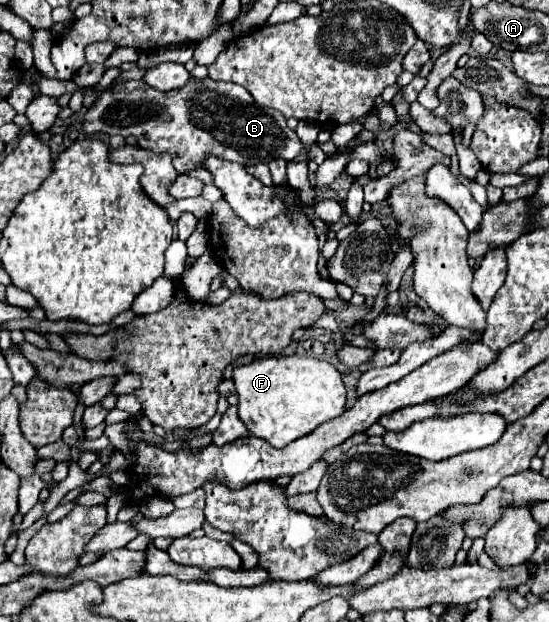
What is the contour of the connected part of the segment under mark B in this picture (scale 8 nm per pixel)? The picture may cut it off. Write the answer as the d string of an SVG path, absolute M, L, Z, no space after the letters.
M144 79L118 81L106 87L88 107L86 133L134 135L138 145L162 153L170 151L178 173L190 173L202 167L210 155L236 161L244 167L270 163L272 159L294 159L304 151L304 143L296 131L288 129L282 113L262 107L254 97L236 83L206 79L190 79L182 89L156 91Z

